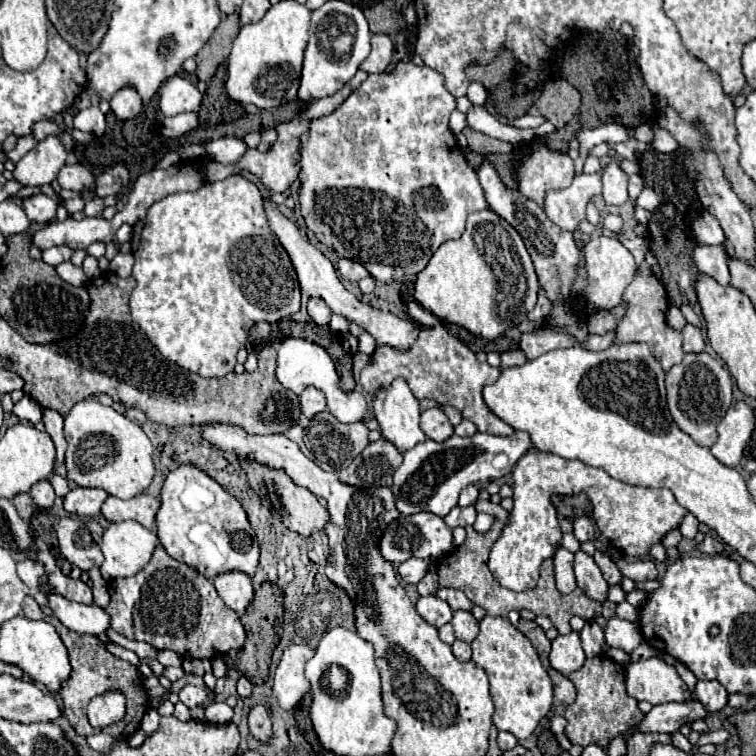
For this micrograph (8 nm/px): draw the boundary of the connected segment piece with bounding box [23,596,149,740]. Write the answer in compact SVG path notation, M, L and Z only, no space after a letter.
M27 596L23 600L23 616L29 618L29 620L45 620L49 624L55 626L57 634L61 636L63 644L67 646L67 652L69 652L69 660L71 660L71 676L69 680L63 682L63 688L61 688L61 698L63 698L63 716L71 722L71 726L75 728L77 734L81 736L89 736L89 734L95 734L95 730L91 728L89 720L87 720L87 704L89 700L93 700L95 696L101 696L105 692L111 692L111 690L119 690L125 698L127 698L127 716L117 722L117 724L111 724L107 726L105 734L113 736L113 740L127 740L131 734L135 734L139 730L139 724L141 724L141 718L143 714L147 712L147 704L149 704L149 694L143 686L143 680L137 672L137 668L113 654L109 654L103 646L103 642L97 638L97 636L89 636L89 634L79 634L79 632L71 632L69 628L65 628L57 618L53 616L45 616L39 608L39 604Z

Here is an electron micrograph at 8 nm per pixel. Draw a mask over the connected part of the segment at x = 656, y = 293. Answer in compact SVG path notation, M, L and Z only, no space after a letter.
M639 268L635 272L633 282L627 286L623 294L623 304L627 306L625 316L619 320L615 326L615 342L617 344L627 344L627 342L643 342L649 344L653 356L657 356L661 368L669 372L671 366L681 364L683 360L683 334L679 330L673 330L667 324L667 310L669 310L669 298L665 292L663 282L651 272L651 268Z

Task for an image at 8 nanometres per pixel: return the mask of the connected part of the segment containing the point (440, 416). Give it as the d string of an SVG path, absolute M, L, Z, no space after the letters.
M437 406L421 412L421 430L427 434L427 438L435 442L443 442L453 434L453 426L449 418Z

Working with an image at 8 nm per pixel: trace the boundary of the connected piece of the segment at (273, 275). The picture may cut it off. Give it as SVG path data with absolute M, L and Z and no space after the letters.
M229 176L199 190L171 194L155 202L143 224L133 226L131 248L135 256L133 278L137 280L131 294L133 320L167 360L199 376L219 378L233 372L235 356L245 346L249 328L257 320L277 322L299 312L301 294L295 268L269 230L259 188L241 176Z

